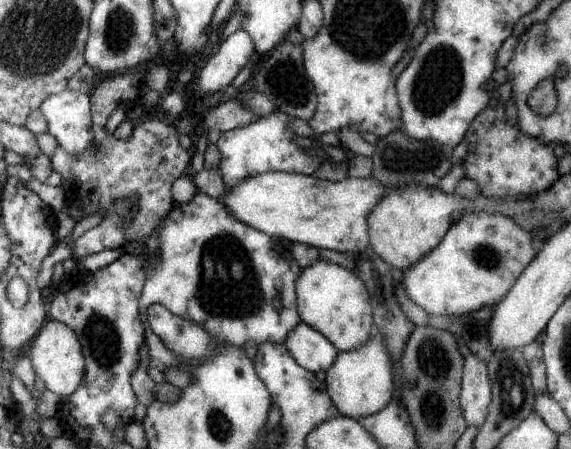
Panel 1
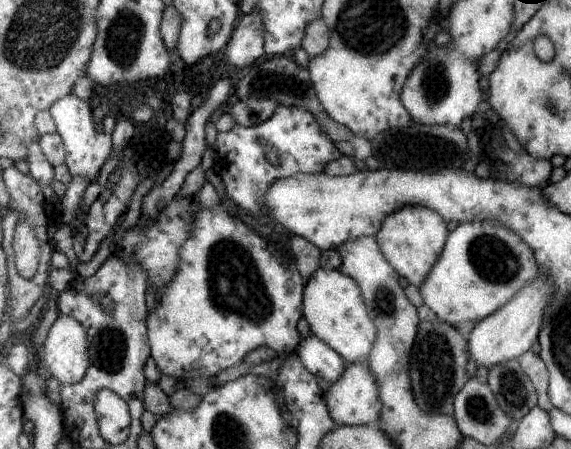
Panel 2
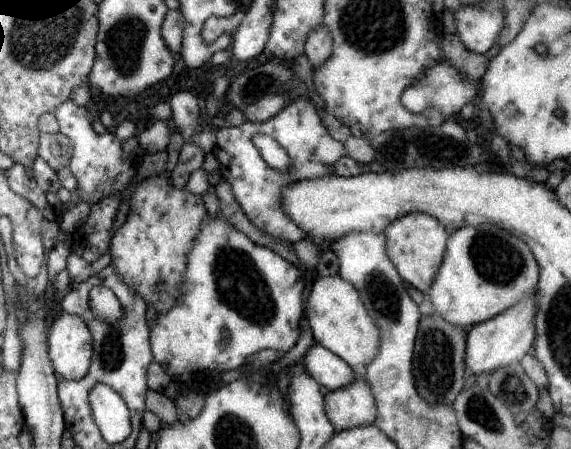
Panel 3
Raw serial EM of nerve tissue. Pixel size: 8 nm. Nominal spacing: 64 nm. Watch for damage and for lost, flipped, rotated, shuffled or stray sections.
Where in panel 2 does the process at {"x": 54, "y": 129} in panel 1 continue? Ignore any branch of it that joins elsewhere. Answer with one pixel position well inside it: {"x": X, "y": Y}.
{"x": 89, "y": 148}

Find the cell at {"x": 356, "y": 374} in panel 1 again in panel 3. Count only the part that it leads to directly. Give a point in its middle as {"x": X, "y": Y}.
{"x": 353, "y": 408}

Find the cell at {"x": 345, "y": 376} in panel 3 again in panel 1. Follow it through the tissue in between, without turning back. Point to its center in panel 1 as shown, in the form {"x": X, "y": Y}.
{"x": 309, "y": 348}

